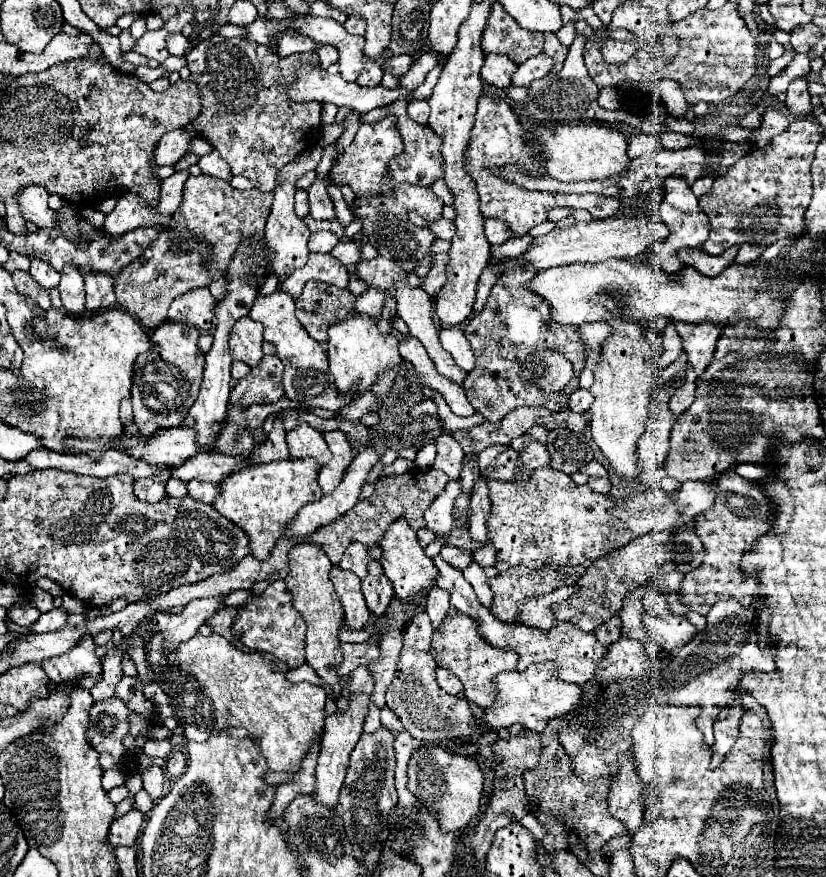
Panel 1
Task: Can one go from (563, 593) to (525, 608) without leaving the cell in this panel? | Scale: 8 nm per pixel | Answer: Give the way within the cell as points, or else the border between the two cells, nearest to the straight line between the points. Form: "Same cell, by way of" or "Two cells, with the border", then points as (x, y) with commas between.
Same cell, by way of (534, 609)

